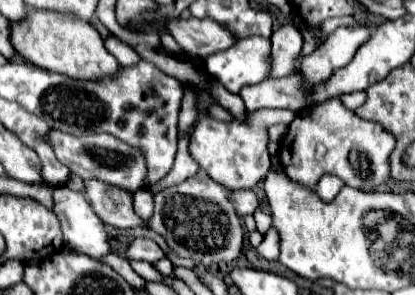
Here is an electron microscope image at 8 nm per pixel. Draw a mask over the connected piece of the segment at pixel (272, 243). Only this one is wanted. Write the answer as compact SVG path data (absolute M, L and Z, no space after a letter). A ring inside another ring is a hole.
M274 227L268 229L268 233L264 235L264 241L256 247L256 251L268 261L278 261L278 257L280 257L280 235L276 233Z

